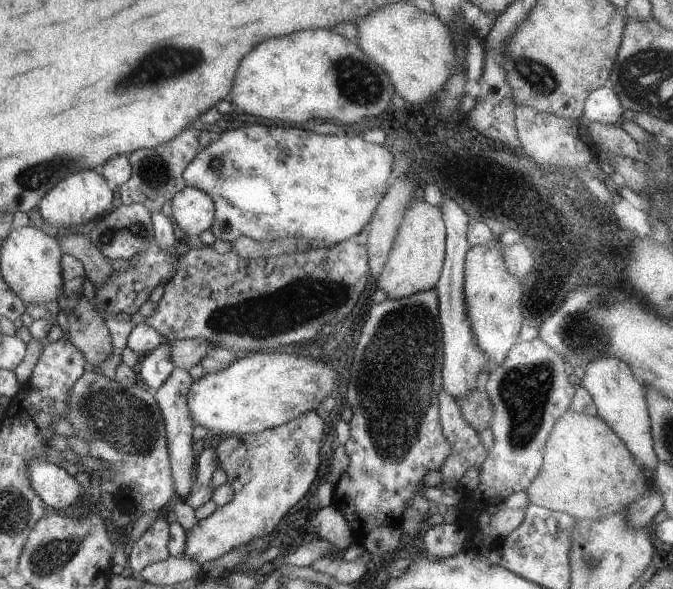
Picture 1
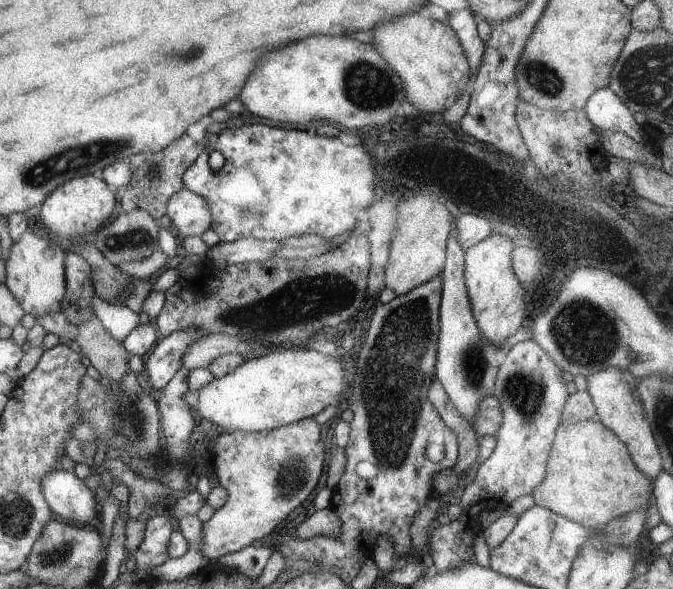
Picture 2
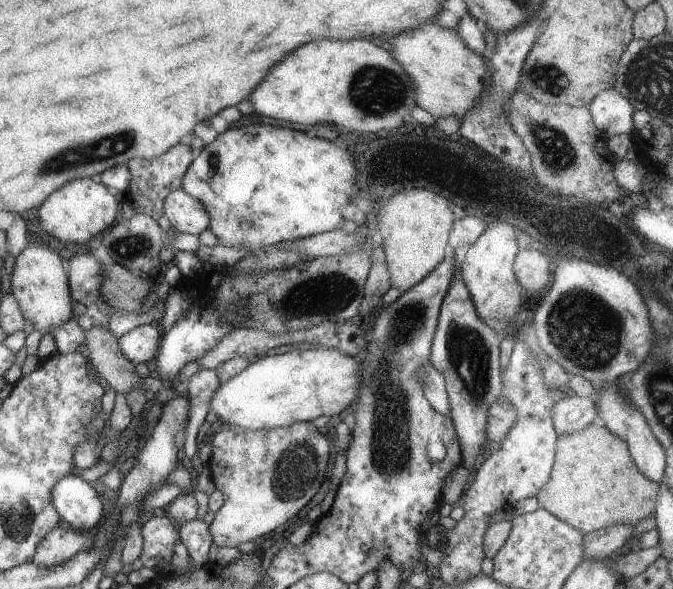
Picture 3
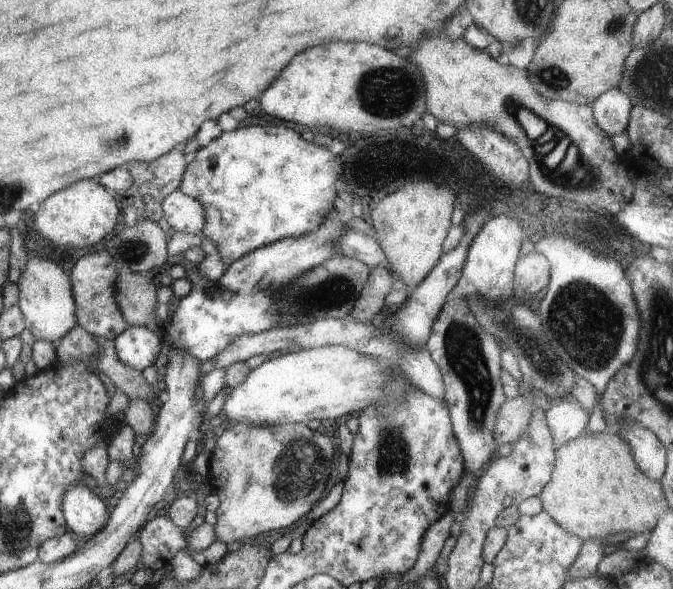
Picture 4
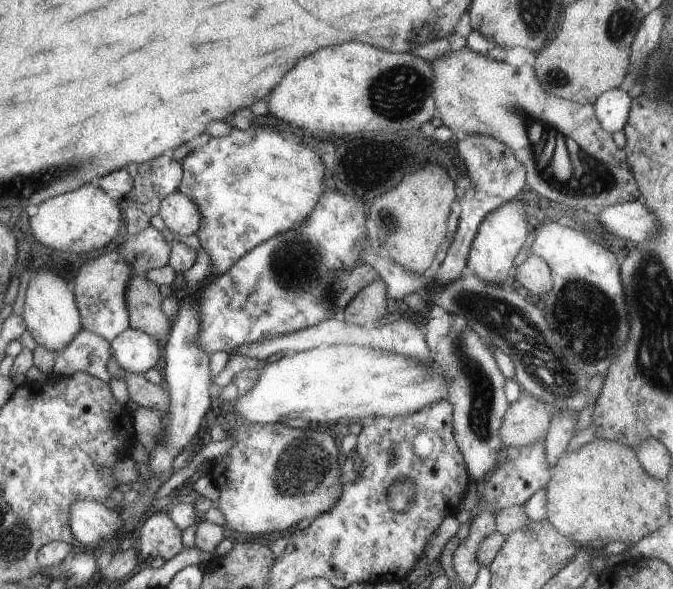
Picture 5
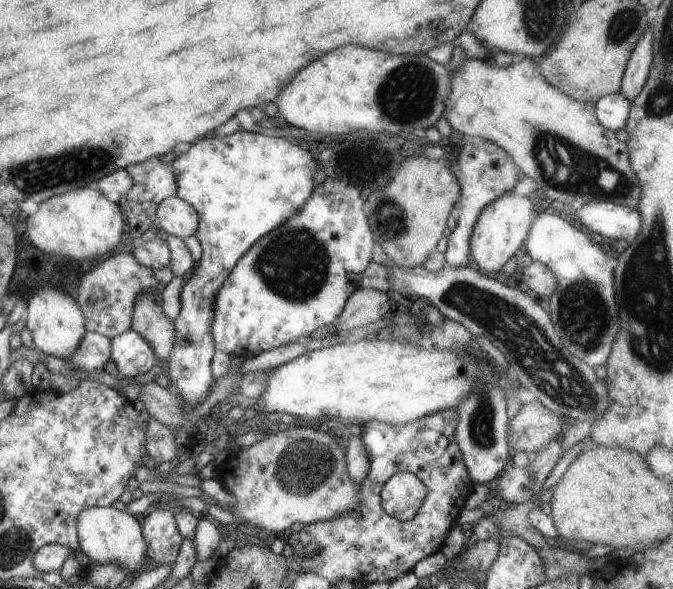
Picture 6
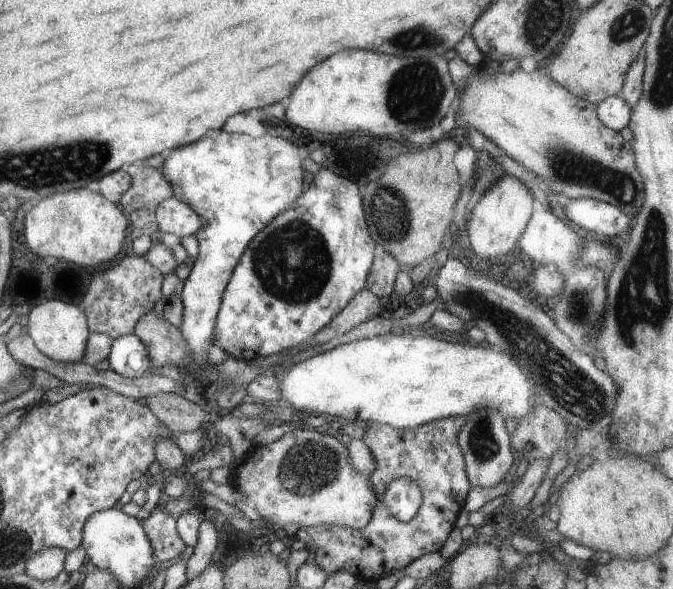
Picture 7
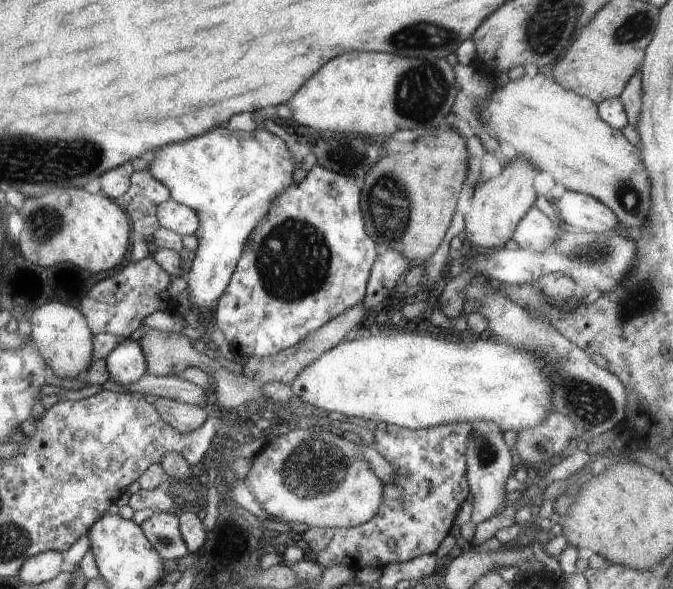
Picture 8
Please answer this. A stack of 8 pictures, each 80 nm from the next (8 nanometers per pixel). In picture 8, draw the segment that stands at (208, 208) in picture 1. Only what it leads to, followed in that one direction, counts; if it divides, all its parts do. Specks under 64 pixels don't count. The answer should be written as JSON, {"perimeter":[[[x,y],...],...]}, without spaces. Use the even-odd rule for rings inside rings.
{"perimeter":[[[169,199],[158,207],[159,226],[180,236],[195,235],[199,231],[199,216],[194,209]]]}

